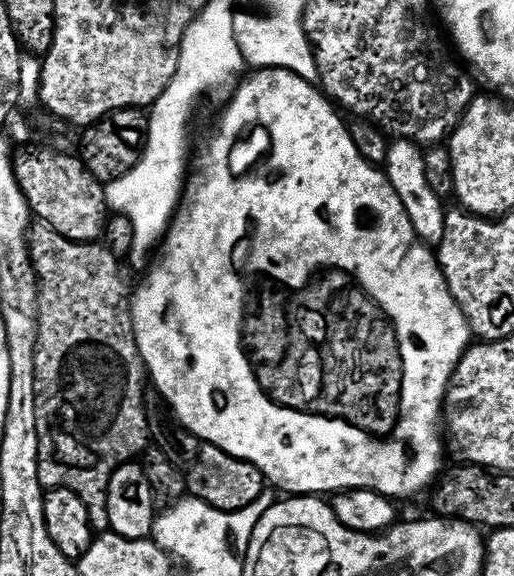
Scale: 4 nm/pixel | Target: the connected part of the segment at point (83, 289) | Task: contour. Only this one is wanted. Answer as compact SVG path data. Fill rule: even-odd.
M34 220L29 226L29 257L33 260L33 270L37 272L37 284L39 292L37 295L37 342L35 343L35 355L33 356L33 371L31 380L37 384L37 397L35 397L37 419L37 428L35 434L38 437L38 482L46 490L64 487L66 489L74 489L78 495L84 499L85 506L89 508L89 522L93 525L94 530L105 531L110 528L109 510L107 508L107 482L110 480L111 474L118 464L126 460L128 453L140 455L147 444L151 441L149 436L149 417L145 414L145 385L147 389L147 370L143 360L142 350L139 348L137 338L133 335L133 314L131 312L131 288L129 289L129 281L121 274L122 262L112 253L110 249L106 249L101 243L86 243L83 241L72 241L63 235L59 235L59 231L46 223L46 221ZM61 425L66 425L73 433L81 436L81 445L85 449L89 449L94 445L97 449L106 449L109 454L106 457L97 457L90 465L68 465L65 457L61 453L55 453L57 445L57 436L61 433Z

